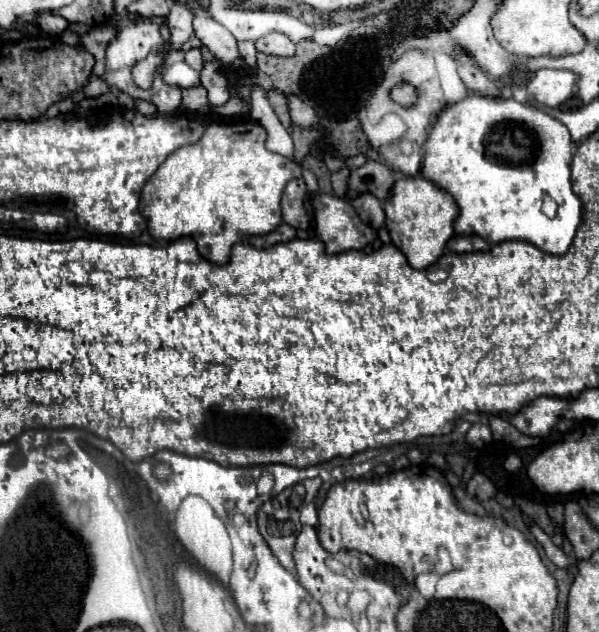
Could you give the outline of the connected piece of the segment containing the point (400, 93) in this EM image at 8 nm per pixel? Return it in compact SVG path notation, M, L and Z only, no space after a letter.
M398 85L392 89L392 99L398 101L404 107L410 107L416 103L416 89L412 85Z

